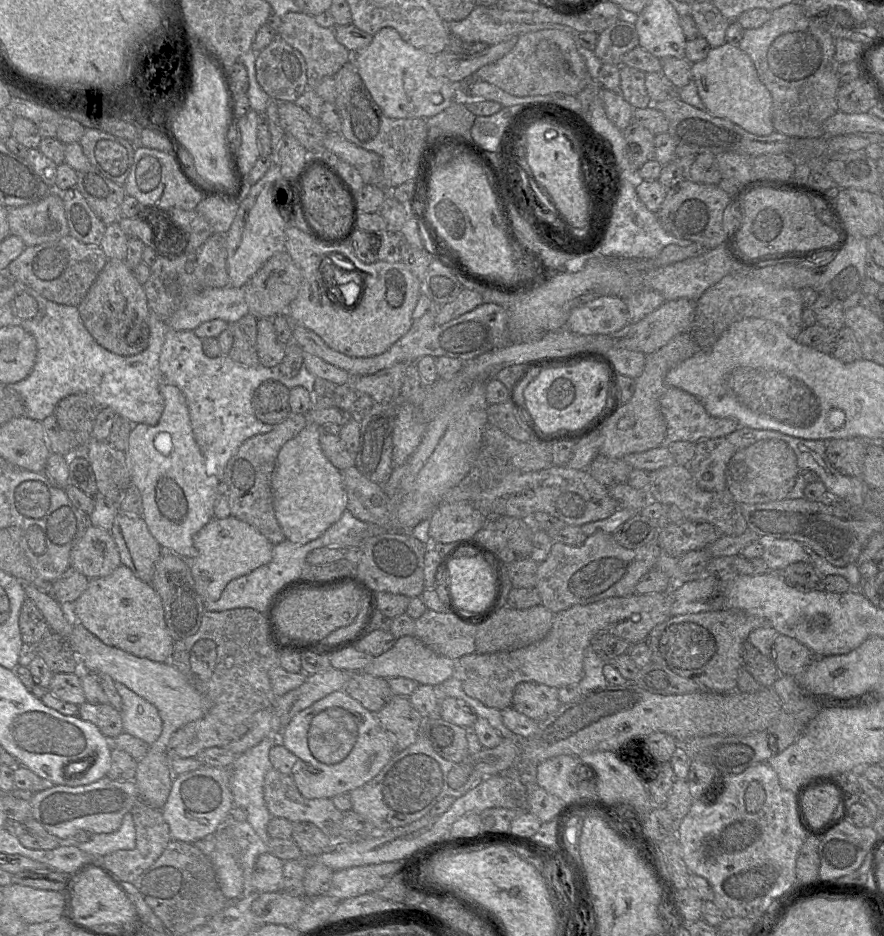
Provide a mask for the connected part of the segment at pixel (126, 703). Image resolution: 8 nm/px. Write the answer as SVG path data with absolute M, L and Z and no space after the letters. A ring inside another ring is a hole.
M115 683L122 699L122 726L126 732L149 746L161 735L162 720L157 708L121 683Z

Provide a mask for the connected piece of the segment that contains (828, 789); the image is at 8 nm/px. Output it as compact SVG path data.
M832 785L808 790L802 799L804 814L813 827L826 827L842 812L840 795Z

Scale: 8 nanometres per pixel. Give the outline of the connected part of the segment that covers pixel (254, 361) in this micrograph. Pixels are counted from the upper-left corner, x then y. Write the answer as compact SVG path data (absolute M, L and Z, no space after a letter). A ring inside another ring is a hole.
M247 314L233 324L234 343L229 356L242 366L253 367L260 364L257 353L257 322L258 319Z

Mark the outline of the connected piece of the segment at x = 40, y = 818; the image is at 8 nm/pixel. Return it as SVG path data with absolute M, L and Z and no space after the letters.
M103 777L82 786L47 786L30 795L32 817L50 834L67 839L86 830L94 834L112 833L119 829L124 815L131 812L139 794L134 781L117 781Z

